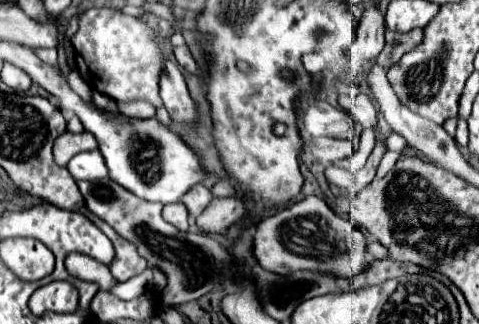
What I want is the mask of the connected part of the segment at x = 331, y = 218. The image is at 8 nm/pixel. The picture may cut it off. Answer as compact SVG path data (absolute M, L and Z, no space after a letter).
M307 196L301 202L295 202L293 206L257 224L257 232L253 236L253 256L261 268L273 270L275 274L289 274L289 270L303 268L303 270L321 270L321 272L333 270L333 274L343 272L351 278L353 274L365 270L365 238L349 218L337 216L321 198Z

